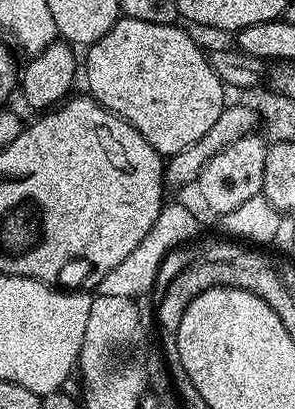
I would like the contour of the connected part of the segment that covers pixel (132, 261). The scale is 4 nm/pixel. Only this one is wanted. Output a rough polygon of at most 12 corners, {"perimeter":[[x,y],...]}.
{"perimeter":[[166,203],[96,295],[151,293],[164,256],[198,235],[191,209]]}

